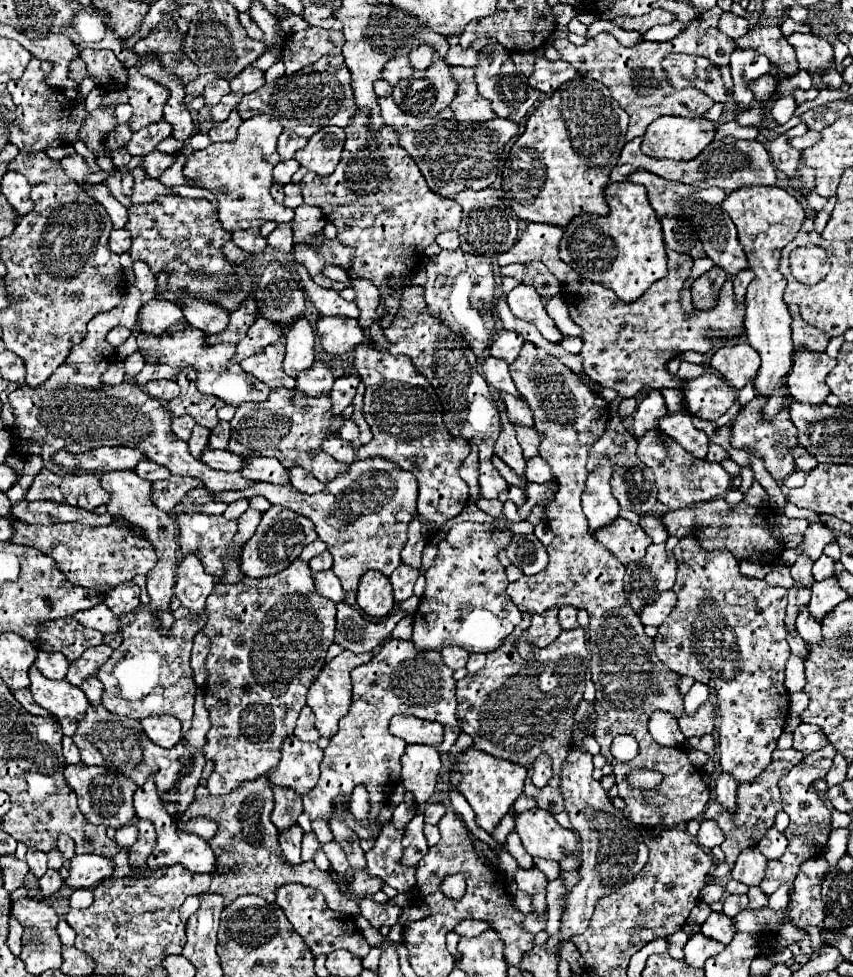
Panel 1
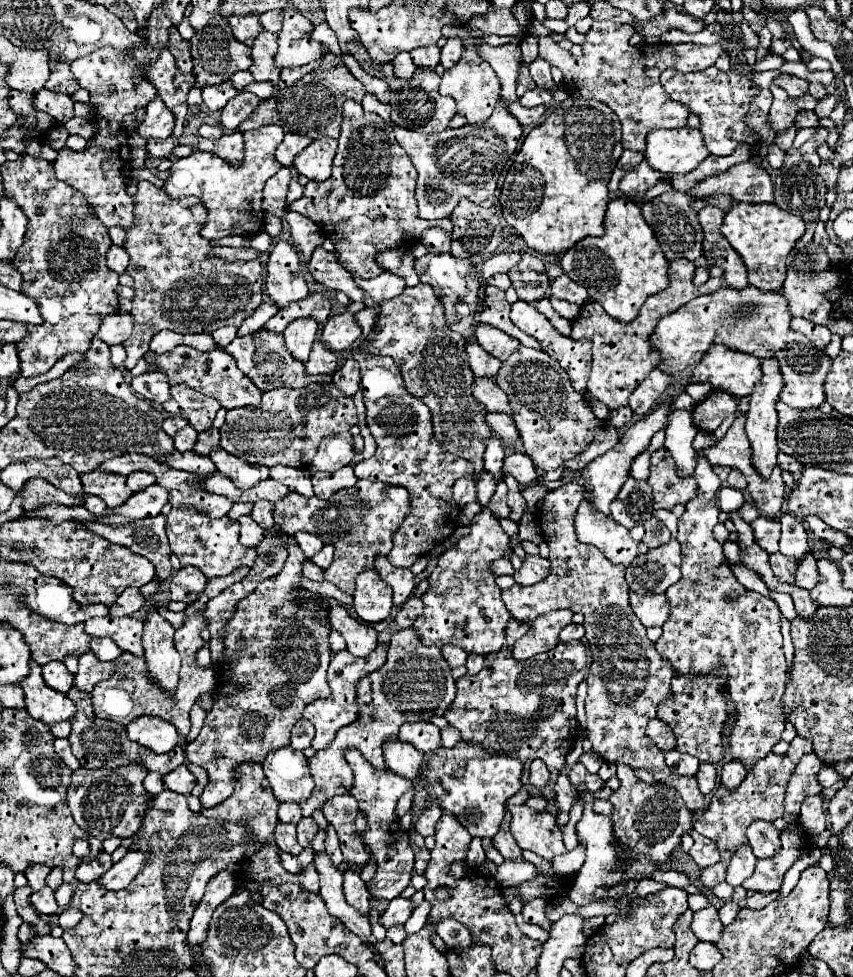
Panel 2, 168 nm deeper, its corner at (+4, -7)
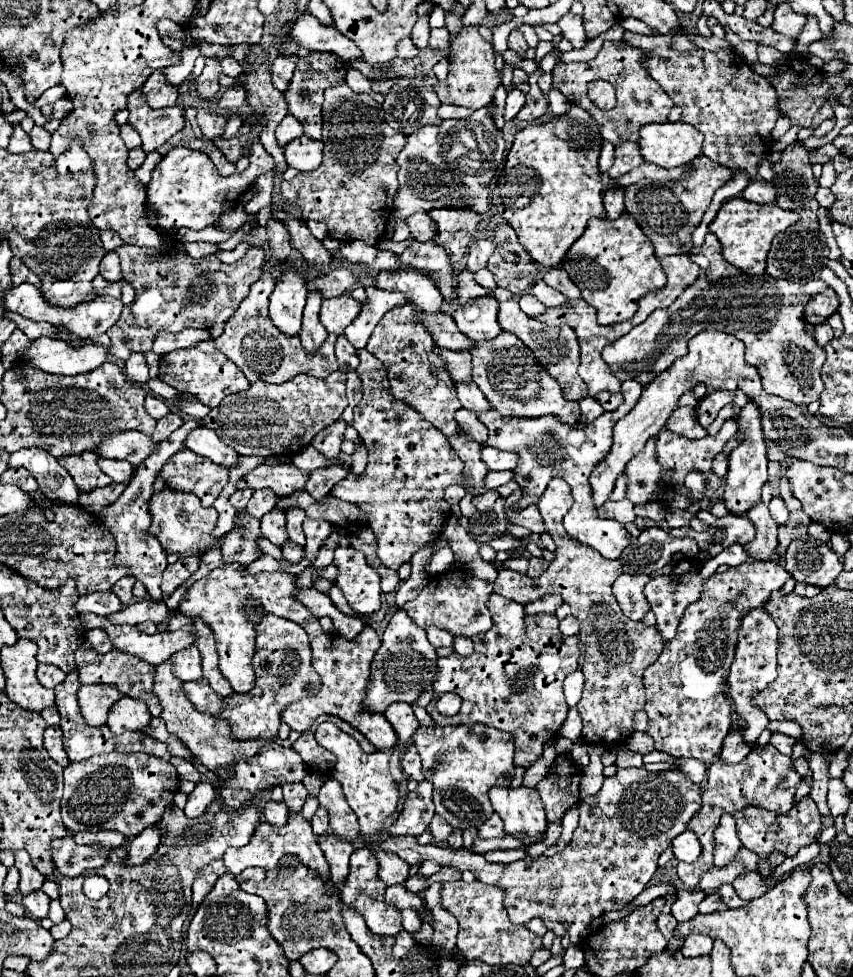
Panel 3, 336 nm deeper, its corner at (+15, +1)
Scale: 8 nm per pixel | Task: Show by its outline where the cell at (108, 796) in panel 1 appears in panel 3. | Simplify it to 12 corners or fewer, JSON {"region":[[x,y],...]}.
{"region":[[102,753],[64,769],[68,831],[140,835],[178,791],[172,763]]}

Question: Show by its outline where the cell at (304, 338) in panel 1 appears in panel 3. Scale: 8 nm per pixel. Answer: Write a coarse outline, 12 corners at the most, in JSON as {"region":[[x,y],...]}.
{"region":[[288,269],[270,295],[270,319],[300,333],[306,277]]}

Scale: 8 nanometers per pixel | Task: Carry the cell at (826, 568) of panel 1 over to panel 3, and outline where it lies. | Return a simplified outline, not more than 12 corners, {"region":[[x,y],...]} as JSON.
{"region":[[752,561],[704,583],[644,671],[646,735],[718,759],[742,617],[790,579]]}

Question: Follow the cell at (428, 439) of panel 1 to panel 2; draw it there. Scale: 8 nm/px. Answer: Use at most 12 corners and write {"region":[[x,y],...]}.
{"region":[[351,349],[377,441],[357,479],[403,485],[411,513],[387,555],[411,567],[457,527],[431,411],[391,357]]}

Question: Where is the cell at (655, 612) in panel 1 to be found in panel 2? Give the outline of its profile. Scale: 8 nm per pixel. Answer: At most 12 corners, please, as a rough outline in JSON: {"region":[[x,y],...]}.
{"region":[[665,595],[637,597],[633,613],[645,627],[661,627],[669,617]]}

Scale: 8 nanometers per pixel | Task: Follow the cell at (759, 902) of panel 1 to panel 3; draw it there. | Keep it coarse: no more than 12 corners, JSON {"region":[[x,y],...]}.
{"region":[[758,873],[736,877],[732,887],[746,901],[762,897],[768,891]]}

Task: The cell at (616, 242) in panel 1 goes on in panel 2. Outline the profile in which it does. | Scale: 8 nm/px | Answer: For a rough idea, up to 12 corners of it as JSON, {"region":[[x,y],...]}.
{"region":[[609,201],[605,235],[561,267],[611,317],[637,317],[669,285],[639,203]]}

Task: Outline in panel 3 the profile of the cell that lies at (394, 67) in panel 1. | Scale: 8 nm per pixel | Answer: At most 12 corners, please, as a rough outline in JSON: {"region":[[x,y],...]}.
{"region":[[412,39],[398,43],[398,57],[410,59],[418,55]]}

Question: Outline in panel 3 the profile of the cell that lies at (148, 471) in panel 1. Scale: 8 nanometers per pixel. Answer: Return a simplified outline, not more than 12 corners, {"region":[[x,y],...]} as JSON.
{"region":[[100,459],[98,465],[116,483],[134,469],[128,461]]}

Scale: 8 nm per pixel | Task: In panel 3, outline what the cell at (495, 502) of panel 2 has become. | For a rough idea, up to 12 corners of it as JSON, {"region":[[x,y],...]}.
{"region":[[496,491],[476,495],[472,499],[478,511],[492,509],[498,493]]}

